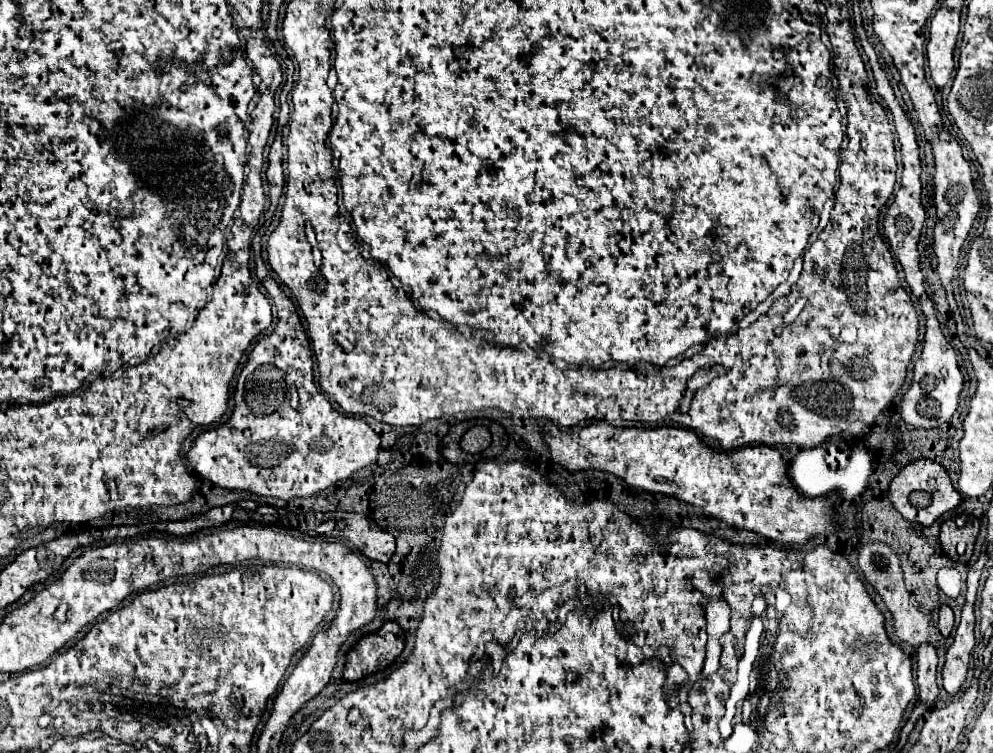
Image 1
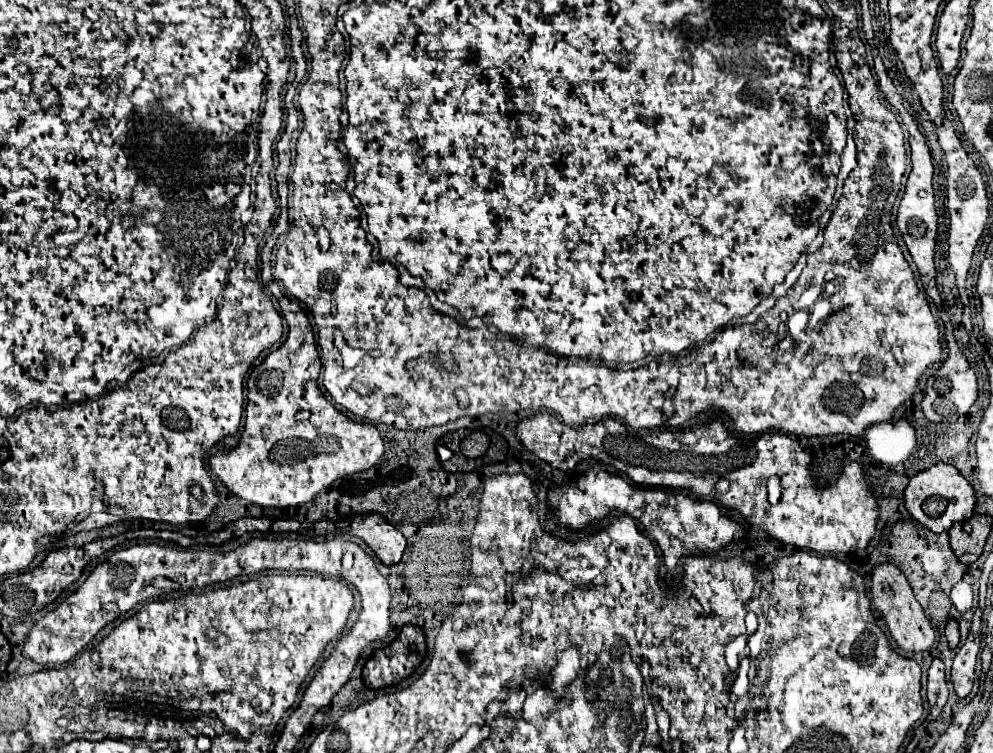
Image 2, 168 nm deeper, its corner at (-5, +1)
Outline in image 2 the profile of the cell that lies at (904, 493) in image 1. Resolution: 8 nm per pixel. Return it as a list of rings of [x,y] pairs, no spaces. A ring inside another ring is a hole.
[[[937,463],[909,481],[905,489],[905,507],[917,523],[933,533],[943,533],[949,531],[951,525],[967,521],[975,513],[975,489],[953,465]]]

